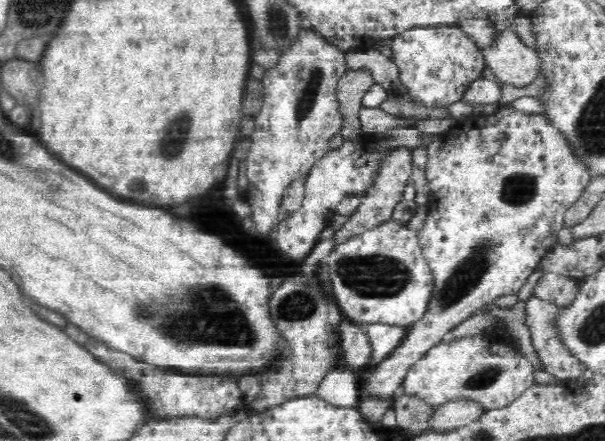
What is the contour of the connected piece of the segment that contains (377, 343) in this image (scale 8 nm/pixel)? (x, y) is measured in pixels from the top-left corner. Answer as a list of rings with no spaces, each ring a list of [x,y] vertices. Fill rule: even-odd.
[[[382,323],[367,324],[365,332],[372,347],[372,363],[360,373],[360,386],[364,386],[376,364],[385,359],[402,341],[406,328]]]

